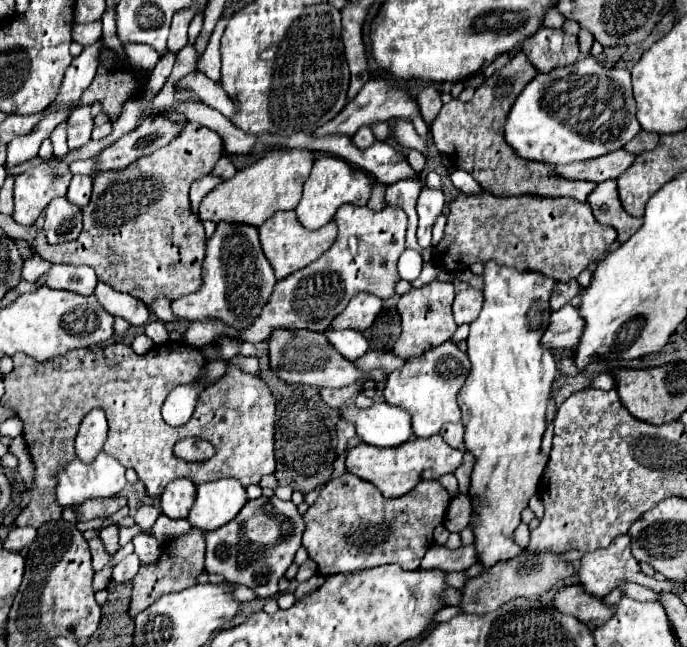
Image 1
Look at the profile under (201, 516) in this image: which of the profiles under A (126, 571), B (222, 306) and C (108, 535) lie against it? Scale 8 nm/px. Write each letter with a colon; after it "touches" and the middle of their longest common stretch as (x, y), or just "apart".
A: apart
B: apart
C: apart

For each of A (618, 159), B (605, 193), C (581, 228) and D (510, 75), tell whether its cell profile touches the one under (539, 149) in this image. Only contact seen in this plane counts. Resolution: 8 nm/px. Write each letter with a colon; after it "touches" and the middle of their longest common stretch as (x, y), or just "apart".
A: touches (587, 159)
B: apart
C: apart
D: touches (504, 124)

